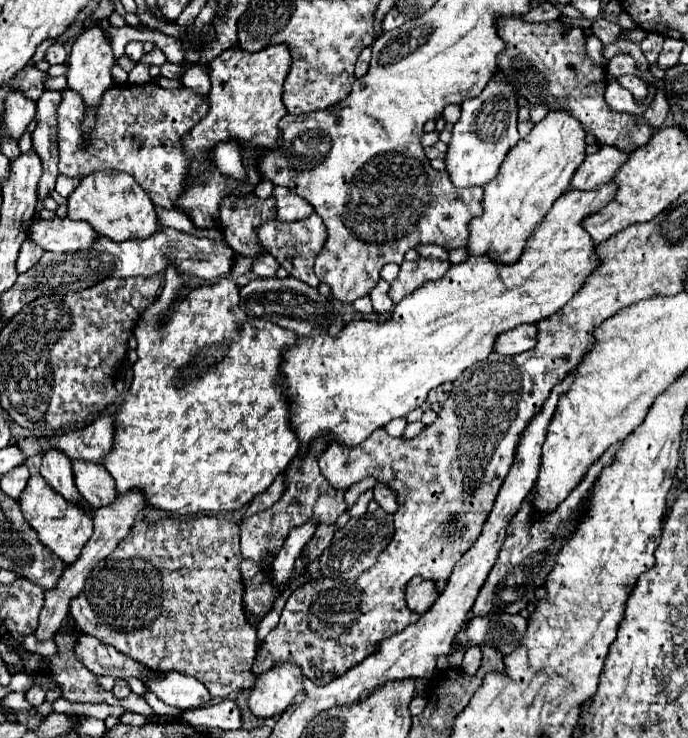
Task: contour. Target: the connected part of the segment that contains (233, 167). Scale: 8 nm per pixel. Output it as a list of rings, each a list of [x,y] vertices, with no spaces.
[[[228,141],[228,143],[218,143],[216,149],[212,151],[212,163],[220,167],[224,175],[230,175],[234,179],[244,179],[244,165],[242,165],[242,149],[238,143]]]

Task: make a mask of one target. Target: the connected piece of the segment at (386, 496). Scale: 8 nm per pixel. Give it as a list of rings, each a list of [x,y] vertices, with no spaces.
[[[376,483],[376,487],[374,487],[374,501],[388,513],[394,513],[398,509],[398,501],[396,501],[394,491],[388,485],[384,485],[384,483]]]

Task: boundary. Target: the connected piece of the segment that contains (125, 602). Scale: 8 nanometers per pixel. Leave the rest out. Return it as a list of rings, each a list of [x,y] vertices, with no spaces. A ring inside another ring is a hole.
[[[196,517],[196,519],[188,519],[188,521],[174,521],[174,519],[162,519],[156,523],[142,523],[138,521],[130,533],[120,541],[120,545],[112,551],[110,557],[106,557],[104,561],[100,561],[88,581],[84,591],[72,599],[70,603],[70,615],[74,617],[74,623],[80,627],[82,633],[96,637],[102,643],[108,643],[112,647],[116,647],[120,653],[136,659],[138,663],[154,669],[154,671],[178,671],[182,675],[190,675],[198,681],[202,681],[206,685],[206,689],[210,691],[210,695],[214,699],[226,699],[226,697],[234,697],[244,689],[252,689],[256,677],[252,675],[250,667],[254,663],[256,657],[256,629],[248,623],[246,615],[244,615],[244,607],[242,607],[242,591],[244,591],[244,583],[240,577],[240,565],[242,555],[240,555],[240,529],[234,521],[224,519],[224,517]]]

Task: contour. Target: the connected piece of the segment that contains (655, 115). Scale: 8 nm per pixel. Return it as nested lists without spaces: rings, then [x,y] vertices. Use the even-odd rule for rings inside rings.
[[[658,91],[650,103],[650,107],[646,109],[646,113],[642,115],[654,129],[660,129],[664,119],[668,115],[668,101],[666,101],[666,95],[664,91]]]

